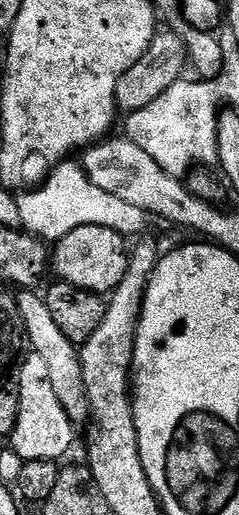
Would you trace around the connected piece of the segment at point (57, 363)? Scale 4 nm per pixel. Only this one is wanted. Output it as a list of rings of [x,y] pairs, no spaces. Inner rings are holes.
[[[20,291],[17,299],[25,322],[30,351],[36,352],[42,358],[45,358],[50,381],[53,382],[54,393],[57,394],[58,401],[66,410],[68,418],[75,426],[86,425],[91,415],[91,403],[87,401],[87,391],[83,381],[83,367],[79,361],[80,349],[69,338],[65,338],[65,334],[61,334],[57,322],[53,322],[53,314],[49,314],[46,299],[38,291]]]

